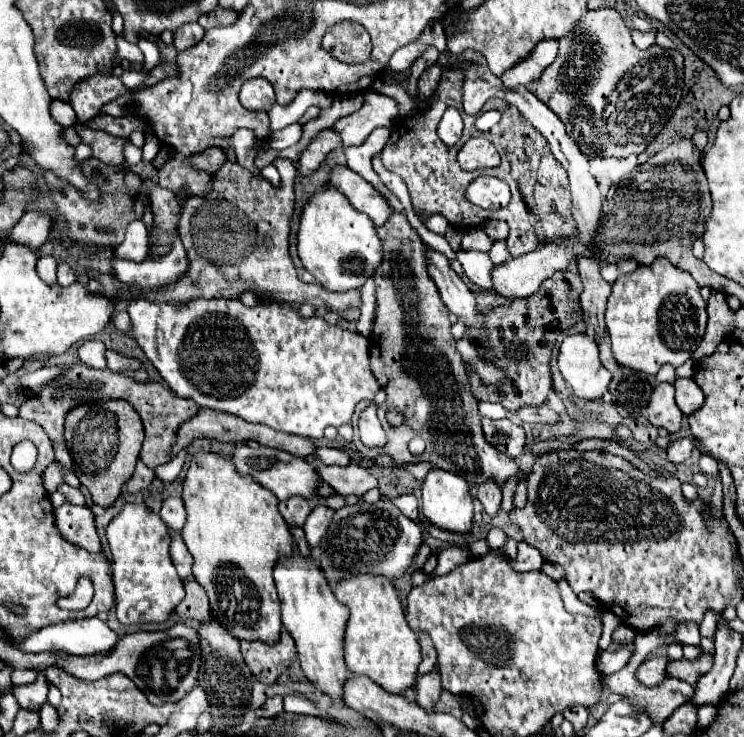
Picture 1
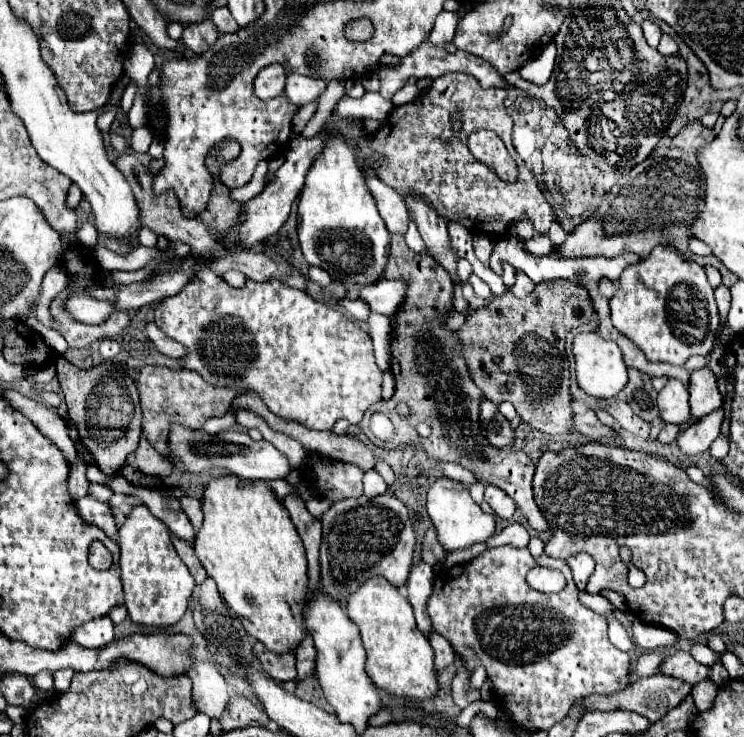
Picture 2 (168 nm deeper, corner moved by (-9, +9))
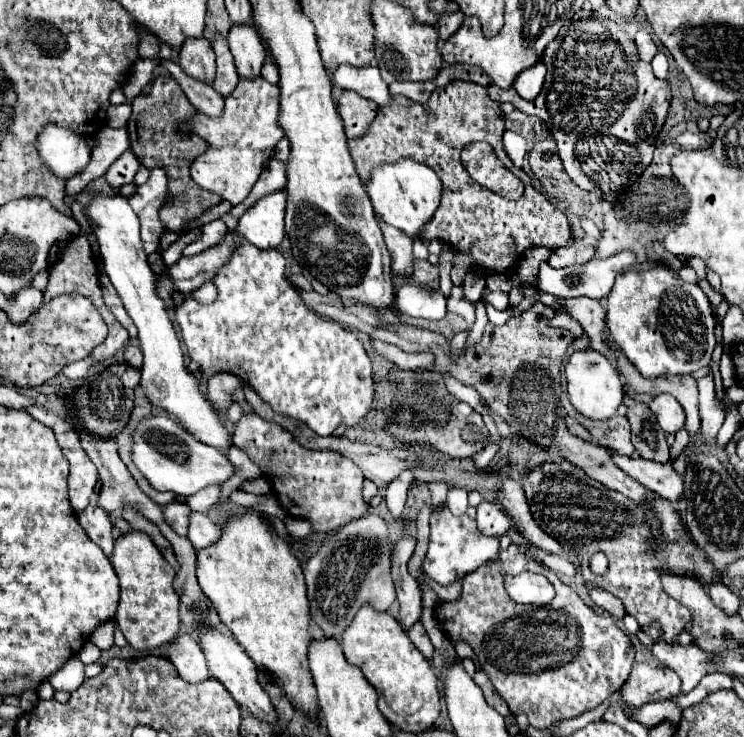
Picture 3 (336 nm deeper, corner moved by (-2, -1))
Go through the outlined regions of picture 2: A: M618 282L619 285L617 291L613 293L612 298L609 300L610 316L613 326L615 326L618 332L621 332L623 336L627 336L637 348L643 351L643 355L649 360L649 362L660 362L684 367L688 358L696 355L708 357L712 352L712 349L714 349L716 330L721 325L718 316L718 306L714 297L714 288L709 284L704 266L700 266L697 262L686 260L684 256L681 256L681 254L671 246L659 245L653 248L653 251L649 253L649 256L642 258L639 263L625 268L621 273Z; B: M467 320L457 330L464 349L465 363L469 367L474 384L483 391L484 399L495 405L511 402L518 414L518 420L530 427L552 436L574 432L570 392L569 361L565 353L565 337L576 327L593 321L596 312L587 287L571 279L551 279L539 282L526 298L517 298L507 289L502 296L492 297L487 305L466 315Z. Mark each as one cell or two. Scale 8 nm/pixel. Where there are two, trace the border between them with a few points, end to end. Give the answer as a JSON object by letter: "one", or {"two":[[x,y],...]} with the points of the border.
{"A":"one","B":"one"}

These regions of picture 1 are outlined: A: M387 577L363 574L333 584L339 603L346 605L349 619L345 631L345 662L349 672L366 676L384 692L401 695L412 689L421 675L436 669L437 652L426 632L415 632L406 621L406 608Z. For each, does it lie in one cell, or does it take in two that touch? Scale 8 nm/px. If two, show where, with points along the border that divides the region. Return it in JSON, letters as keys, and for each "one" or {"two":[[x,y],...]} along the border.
{"A":{"two":[[417,632],[416,639],[420,647],[421,659],[417,667],[419,675]]}}

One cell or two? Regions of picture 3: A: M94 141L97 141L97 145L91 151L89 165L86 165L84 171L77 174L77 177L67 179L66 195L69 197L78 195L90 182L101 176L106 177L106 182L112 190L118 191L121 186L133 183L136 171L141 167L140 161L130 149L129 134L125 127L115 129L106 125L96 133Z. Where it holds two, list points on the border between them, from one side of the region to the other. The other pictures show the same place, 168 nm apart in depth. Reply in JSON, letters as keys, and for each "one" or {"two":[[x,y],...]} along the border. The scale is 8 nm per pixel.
{"A":{"two":[[129,149],[126,149],[107,168],[104,175]]}}

